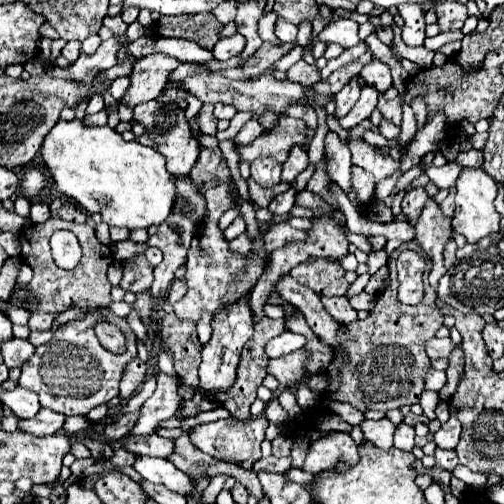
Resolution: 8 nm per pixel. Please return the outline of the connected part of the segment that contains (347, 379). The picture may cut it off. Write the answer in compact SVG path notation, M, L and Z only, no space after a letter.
M398 249L390 255L388 267L390 267L390 285L378 295L374 309L370 311L370 317L364 321L352 321L348 325L340 325L334 321L320 297L308 289L302 287L298 281L294 281L290 275L282 275L280 283L276 283L276 291L280 297L284 297L288 303L300 309L316 337L336 351L346 351L346 365L340 369L340 391L326 389L326 397L336 401L348 401L352 407L366 411L366 409L380 409L390 411L404 405L414 405L420 401L420 393L424 391L424 377L428 373L430 357L426 355L426 341L436 337L436 331L442 327L444 315L434 303L434 295L426 295L426 299L420 305L404 305L398 301L398 273L396 273L396 257Z

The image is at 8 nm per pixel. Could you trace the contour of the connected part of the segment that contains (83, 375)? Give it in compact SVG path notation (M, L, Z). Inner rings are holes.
M94 313L84 315L82 319L70 321L64 327L54 331L54 337L36 349L32 359L24 363L22 375L18 379L18 385L24 389L30 389L34 393L40 393L42 407L48 407L52 411L64 413L64 415L88 415L94 407L108 403L118 395L118 383L124 365L136 357L136 335L126 323L126 319L108 313L104 317L98 317ZM104 319L108 323L114 323L118 329L122 329L126 337L126 351L112 353L104 349L96 337L94 325Z

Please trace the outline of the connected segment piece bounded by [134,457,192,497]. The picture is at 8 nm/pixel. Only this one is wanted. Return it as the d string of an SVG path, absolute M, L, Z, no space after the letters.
M138 457L134 469L150 483L164 485L170 491L180 493L182 497L192 495L192 479L182 473L174 463L168 459L158 459L158 457Z

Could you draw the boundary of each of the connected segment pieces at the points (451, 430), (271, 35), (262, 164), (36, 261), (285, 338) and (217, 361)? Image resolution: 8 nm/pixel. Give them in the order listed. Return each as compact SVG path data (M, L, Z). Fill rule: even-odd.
M450 417L436 433L434 433L434 441L438 447L442 449L456 449L460 439L460 421L456 417Z
M266 9L266 11L262 13L260 23L258 23L258 35L262 37L262 41L268 41L268 43L280 43L280 39L276 39L276 33L274 33L276 19L278 19L278 15L276 15L272 9Z
M260 157L252 161L250 169L252 169L252 179L262 187L274 187L276 183L280 183L282 165L270 157Z
M48 219L46 223L40 223L40 225L28 225L26 229L22 229L20 233L20 247L22 247L22 259L24 263L28 263L34 271L34 277L32 281L28 283L28 289L30 293L34 293L40 301L40 309L34 311L30 315L30 321L28 321L28 327L32 331L46 331L52 327L54 319L64 313L66 309L70 309L76 301L92 301L92 303L98 303L98 305L104 305L108 307L112 303L112 283L108 281L108 267L112 263L112 251L108 245L102 245L94 233L94 227L90 225L78 225L78 223L68 223L64 219ZM56 229L68 229L72 233L76 233L78 241L80 241L80 247L82 247L82 259L80 263L66 271L66 269L60 269L56 267L56 263L52 261L50 257L50 235L56 231Z
M284 331L280 337L274 337L268 345L266 345L266 355L268 357L282 357L282 355L288 355L300 347L306 345L306 337L304 335L298 335L298 333L292 333L292 331Z
M246 295L244 299L238 299L236 303L230 303L228 307L220 307L220 311L216 311L214 315L214 325L212 325L212 337L210 341L202 347L202 363L200 363L200 389L196 389L196 395L190 401L184 401L182 405L182 415L196 415L200 411L208 411L214 409L218 403L212 395L212 389L220 389L226 391L232 387L234 379L236 379L236 365L240 359L240 351L244 347L244 343L252 337L254 331L254 315L250 309L250 295Z

